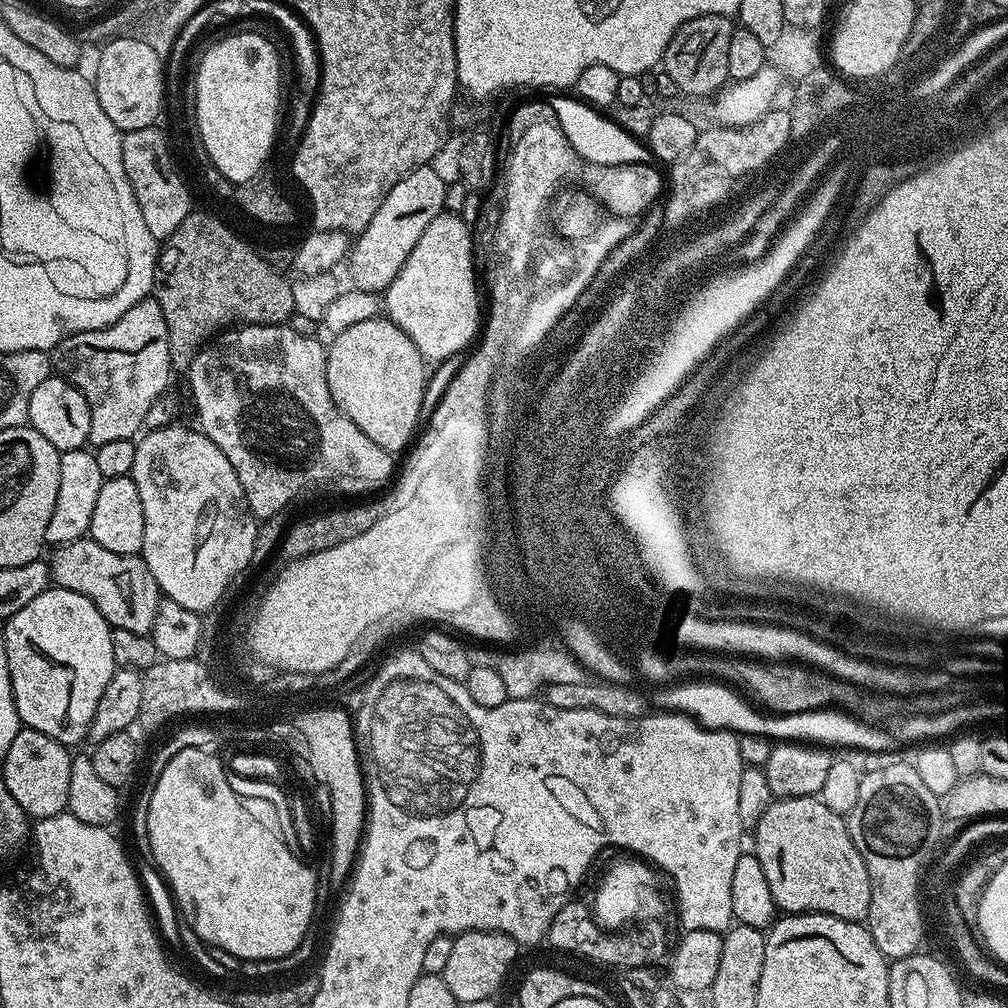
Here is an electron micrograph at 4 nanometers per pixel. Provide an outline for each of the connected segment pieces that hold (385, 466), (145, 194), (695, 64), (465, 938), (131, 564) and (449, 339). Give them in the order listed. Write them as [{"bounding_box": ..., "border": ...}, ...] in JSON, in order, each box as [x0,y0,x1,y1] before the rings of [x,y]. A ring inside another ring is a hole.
[{"bounding_box":[186,324,394,521],"border":[[[246,324],[225,330],[211,342],[205,344],[186,373],[188,388],[192,391],[193,402],[196,403],[196,416],[200,419],[199,431],[205,432],[214,442],[214,446],[218,446],[218,450],[222,450],[222,454],[230,458],[230,466],[234,466],[234,474],[238,474],[238,482],[242,482],[242,490],[248,499],[248,509],[261,521],[278,515],[287,504],[294,503],[299,496],[304,496],[307,492],[314,491],[315,488],[333,488],[334,491],[345,492],[348,496],[364,498],[369,495],[367,492],[376,494],[387,489],[394,476],[394,468],[392,472],[393,453],[382,450],[382,446],[376,445],[371,438],[366,438],[366,434],[362,434],[362,430],[358,430],[358,426],[354,426],[354,422],[350,422],[350,418],[346,418],[346,414],[338,410],[334,398],[330,398],[330,386],[326,382],[328,353],[325,345],[319,344],[315,335],[308,333],[307,336],[306,333],[299,332],[298,329],[292,327],[283,324]]]},{"bounding_box":[121,126,194,242],"border":[[[160,126],[130,130],[123,133],[121,138],[125,173],[134,190],[138,207],[142,210],[147,229],[159,242],[167,241],[168,237],[174,234],[174,230],[182,226],[182,218],[186,218],[194,211],[193,193],[189,191],[189,185],[178,178],[181,169],[173,171],[172,162],[168,160],[167,152],[164,152],[169,142],[169,137],[164,136]]]},{"bounding_box":[662,14,733,97],"border":[[[706,14],[690,18],[676,30],[670,38],[669,45],[666,46],[662,70],[670,74],[670,78],[674,78],[677,93],[711,97],[729,83],[727,56],[733,27],[733,21],[727,16]]]},{"bounding_box":[442,932,518,1005],"border":[[[462,932],[454,939],[454,947],[450,959],[446,962],[446,970],[442,973],[450,994],[454,994],[457,1005],[466,1002],[482,1002],[491,1000],[496,991],[504,984],[512,963],[516,960],[518,945],[514,938],[505,932]]]},{"bounding_box":[50,538,162,635],"border":[[[90,538],[59,545],[50,556],[52,584],[57,588],[74,590],[94,602],[94,606],[113,628],[134,630],[134,634],[149,635],[156,623],[162,601],[160,587],[146,566],[143,555],[113,554],[106,546],[98,546]]]},{"bounding_box":[382,214,482,361],"border":[[[442,214],[426,226],[426,234],[418,238],[418,246],[410,250],[410,258],[398,270],[394,282],[390,282],[382,293],[384,299],[383,311],[387,319],[394,321],[418,346],[425,361],[448,360],[456,356],[468,343],[471,345],[477,339],[482,328],[482,313],[480,314],[480,296],[476,293],[476,264],[472,261],[472,231],[473,229],[461,220],[459,215]]]}]

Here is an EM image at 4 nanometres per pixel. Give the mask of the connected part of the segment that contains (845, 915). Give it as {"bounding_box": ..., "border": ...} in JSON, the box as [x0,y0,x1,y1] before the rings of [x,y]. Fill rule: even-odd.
{"bounding_box":[754,796,873,921],"border":[[[816,796],[776,798],[758,818],[754,835],[754,854],[781,913],[821,912],[843,920],[867,921],[873,884],[841,813],[830,810]]]}

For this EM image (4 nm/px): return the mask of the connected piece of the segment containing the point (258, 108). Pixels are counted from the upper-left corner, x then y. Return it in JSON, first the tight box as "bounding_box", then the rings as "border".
{"bounding_box":[194,33,280,186],"border":[[[234,33],[227,34],[221,41],[208,46],[201,58],[200,64],[196,68],[196,116],[194,128],[200,135],[200,144],[205,147],[206,154],[210,162],[233,186],[247,183],[260,171],[266,168],[268,155],[272,152],[272,143],[276,140],[276,119],[280,116],[280,56],[276,53],[277,45],[271,40],[260,37],[254,33]]]}

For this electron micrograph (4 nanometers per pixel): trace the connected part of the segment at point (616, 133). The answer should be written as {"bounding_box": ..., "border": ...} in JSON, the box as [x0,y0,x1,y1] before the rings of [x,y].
{"bounding_box":[548,94,653,165],"border":[[[568,94],[553,96],[556,97],[548,102],[548,107],[556,113],[562,132],[582,159],[596,165],[649,164],[653,161],[647,145],[627,132],[615,119],[602,116],[599,109],[577,97],[570,98]]]}

